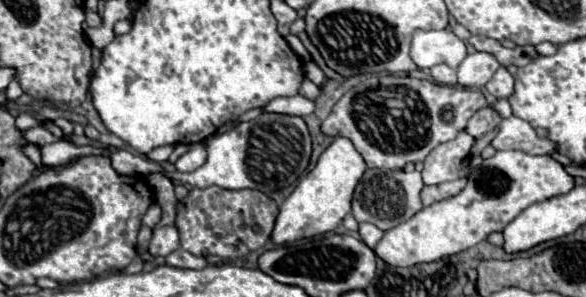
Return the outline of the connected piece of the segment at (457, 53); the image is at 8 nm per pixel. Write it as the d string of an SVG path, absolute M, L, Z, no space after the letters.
M417 30L411 42L411 60L417 68L427 70L437 64L447 64L457 68L467 56L467 46L451 30Z

